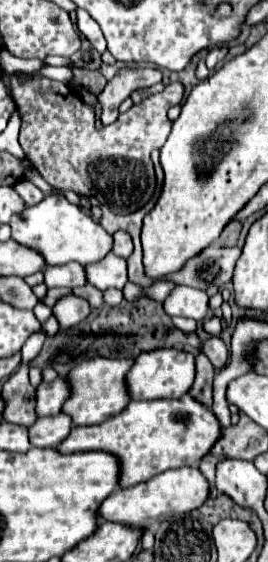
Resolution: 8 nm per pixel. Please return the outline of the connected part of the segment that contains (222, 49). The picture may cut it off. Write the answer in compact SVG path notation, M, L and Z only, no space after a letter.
M216 46L216 48L212 48L210 54L206 56L206 64L208 64L208 68L212 70L212 68L216 66L216 62L220 62L220 60L226 56L226 52L228 52L226 46Z

